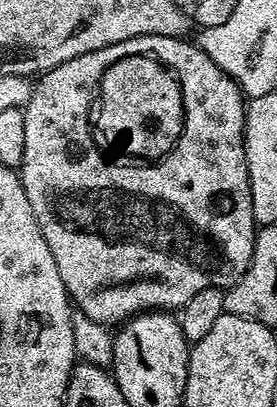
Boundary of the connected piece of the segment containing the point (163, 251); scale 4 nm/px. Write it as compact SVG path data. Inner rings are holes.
M141 35L137 39L125 39L125 43L113 43L113 47L101 47L101 51L77 55L77 59L69 59L69 63L61 63L42 74L34 82L31 98L27 100L23 109L23 114L25 115L25 155L17 172L19 178L23 180L25 196L29 199L29 207L33 207L33 215L37 215L37 227L41 227L41 235L45 235L45 243L49 243L49 251L53 251L53 259L57 263L57 271L61 271L61 283L65 283L67 296L71 298L74 308L88 316L89 319L96 320L97 323L106 327L115 327L124 321L130 321L138 313L182 310L183 305L189 303L189 299L193 299L193 295L197 295L197 291L205 291L205 287L217 287L218 289L226 290L228 285L235 285L237 279L241 279L241 275L245 275L245 271L254 257L257 226L253 213L253 203L251 202L251 192L249 191L251 176L247 170L247 143L245 140L247 106L245 104L245 94L240 89L238 81L232 79L225 71L221 71L221 67L217 67L217 63L213 63L213 59L209 59L207 52L200 49L198 44L191 42L190 45L189 42L190 40L182 37ZM127 53L153 53L153 55L165 59L169 65L173 65L179 71L179 75L183 79L183 87L185 87L187 121L163 123L167 127L167 131L169 131L167 133L169 137L165 141L171 143L171 133L173 133L177 143L165 155L165 161L161 165L151 167L139 155L119 153L119 167L111 167L115 179L105 179L109 183L97 185L97 183L93 183L93 179L89 179L89 181L87 179L79 179L77 165L71 167L75 161L69 163L69 153L67 153L69 145L65 141L69 137L65 137L65 123L69 123L69 121L85 121L85 111L87 111L89 99L93 95L93 89L97 85L97 79L99 79L105 63L109 63L111 59L117 59L121 55L127 55Z

